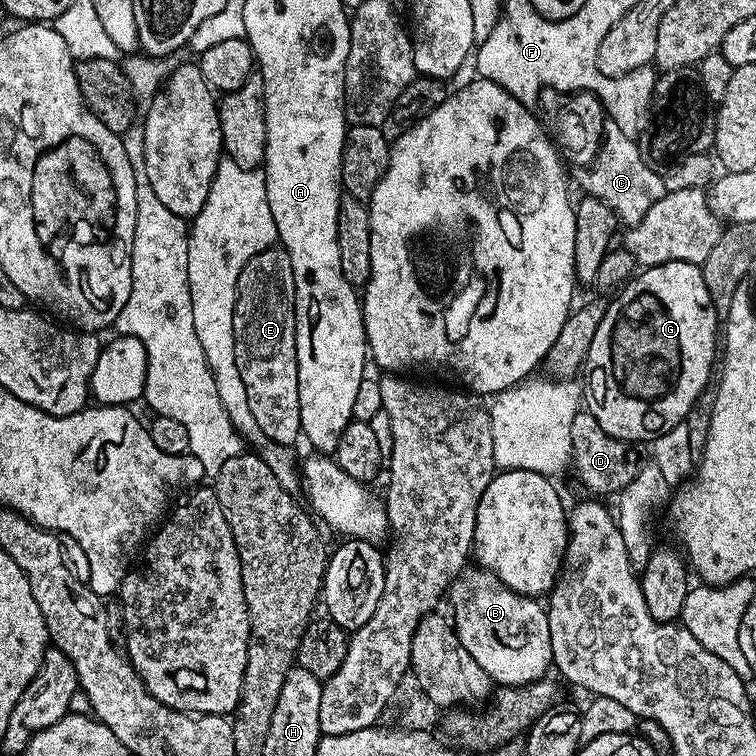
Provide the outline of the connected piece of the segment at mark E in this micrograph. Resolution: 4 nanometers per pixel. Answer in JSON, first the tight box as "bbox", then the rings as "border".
{"bbox":[234,246,301,446],"border":[[[273,246],[254,254],[236,283],[234,306],[234,354],[242,383],[246,386],[246,398],[250,402],[250,414],[258,422],[258,430],[281,446],[289,446],[301,439],[300,407],[298,406],[298,362],[296,361],[296,287],[294,266],[290,266],[290,254],[283,246]]]}

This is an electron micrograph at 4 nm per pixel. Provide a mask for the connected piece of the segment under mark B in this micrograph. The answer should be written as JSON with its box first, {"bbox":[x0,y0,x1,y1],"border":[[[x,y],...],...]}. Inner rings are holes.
{"bbox":[446,571,553,687],"border":[[[475,571],[461,572],[446,592],[447,599],[452,599],[450,616],[456,636],[470,652],[470,658],[474,658],[497,685],[518,687],[547,677],[553,662],[545,605],[539,599],[520,596],[503,587],[490,572]]]}

